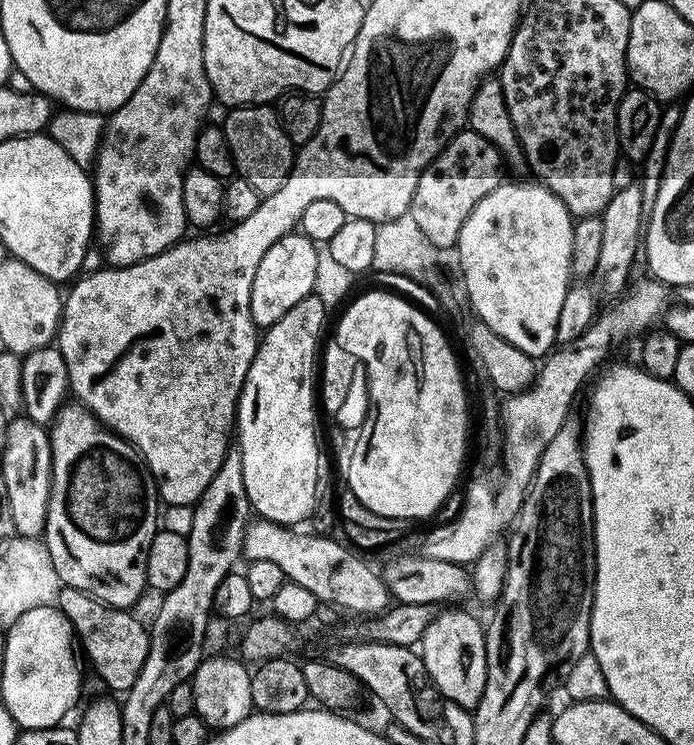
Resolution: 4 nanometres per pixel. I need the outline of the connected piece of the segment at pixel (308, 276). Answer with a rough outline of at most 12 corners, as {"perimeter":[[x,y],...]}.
{"perimeter":[[296,230],[262,254],[250,314],[267,330],[313,295],[316,244]]}

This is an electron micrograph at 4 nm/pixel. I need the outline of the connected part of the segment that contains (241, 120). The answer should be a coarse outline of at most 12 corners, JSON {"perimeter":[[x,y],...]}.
{"perimeter":[[268,104],[222,127],[236,172],[261,197],[291,174],[294,145]]}

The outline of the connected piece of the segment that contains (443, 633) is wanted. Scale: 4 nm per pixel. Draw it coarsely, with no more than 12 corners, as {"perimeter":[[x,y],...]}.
{"perimeter":[[468,612],[433,615],[422,641],[445,700],[475,710],[490,658]]}

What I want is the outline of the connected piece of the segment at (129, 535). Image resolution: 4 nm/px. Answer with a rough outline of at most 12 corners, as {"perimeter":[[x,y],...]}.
{"perimeter":[[83,404],[50,425],[52,470],[42,539],[61,585],[131,609],[146,589],[158,516],[94,540],[62,524],[70,462],[116,444]]}

